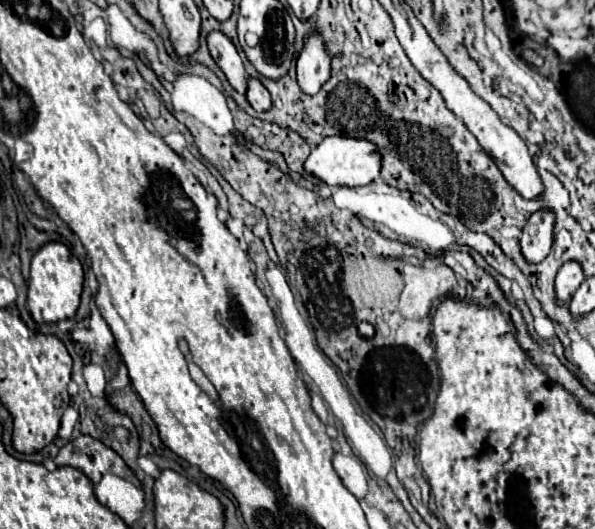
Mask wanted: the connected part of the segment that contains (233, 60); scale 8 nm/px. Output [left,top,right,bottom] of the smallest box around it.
[208,31,248,93]

